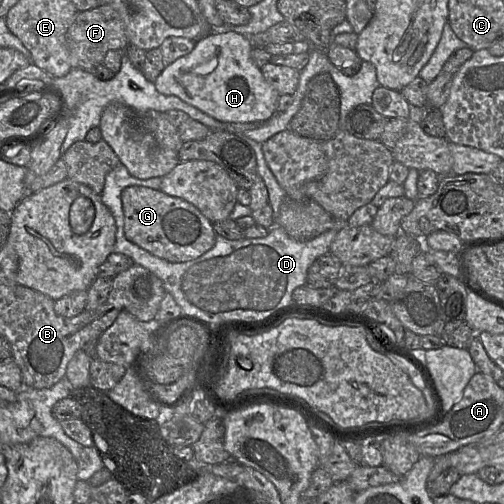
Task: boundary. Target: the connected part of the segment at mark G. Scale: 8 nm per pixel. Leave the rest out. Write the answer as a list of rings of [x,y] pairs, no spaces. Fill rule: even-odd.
[[[128,186],[121,193],[126,238],[151,254],[172,263],[194,260],[215,244],[212,223],[191,203],[161,190]]]

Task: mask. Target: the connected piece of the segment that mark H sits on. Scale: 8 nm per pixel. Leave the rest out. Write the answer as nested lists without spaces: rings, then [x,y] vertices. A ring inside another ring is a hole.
[[[234,31],[211,32],[197,40],[189,54],[164,68],[154,83],[156,90],[176,96],[220,122],[266,122],[276,114],[280,95],[252,61],[252,48],[249,37],[245,35]]]

